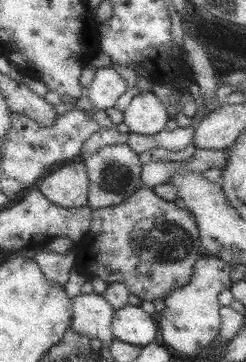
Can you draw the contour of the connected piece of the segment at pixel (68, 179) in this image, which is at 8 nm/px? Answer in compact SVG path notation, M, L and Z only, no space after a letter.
M76 161L57 167L56 171L48 172L44 179L37 183L36 188L50 203L58 207L86 206L90 189L86 165Z

